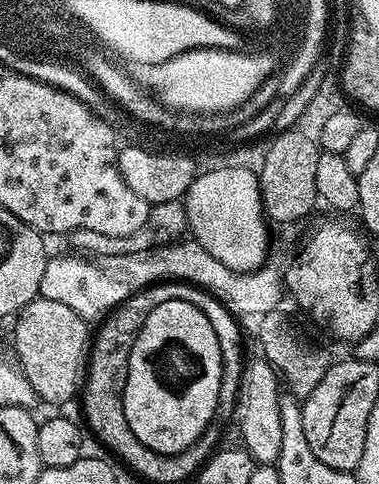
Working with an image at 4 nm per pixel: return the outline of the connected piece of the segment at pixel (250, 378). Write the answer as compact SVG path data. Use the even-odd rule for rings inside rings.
M248 359L243 366L243 377L239 383L239 398L235 402L234 419L239 419L239 436L242 447L259 466L271 466L278 461L281 450L281 418L279 397L281 377L267 359Z

